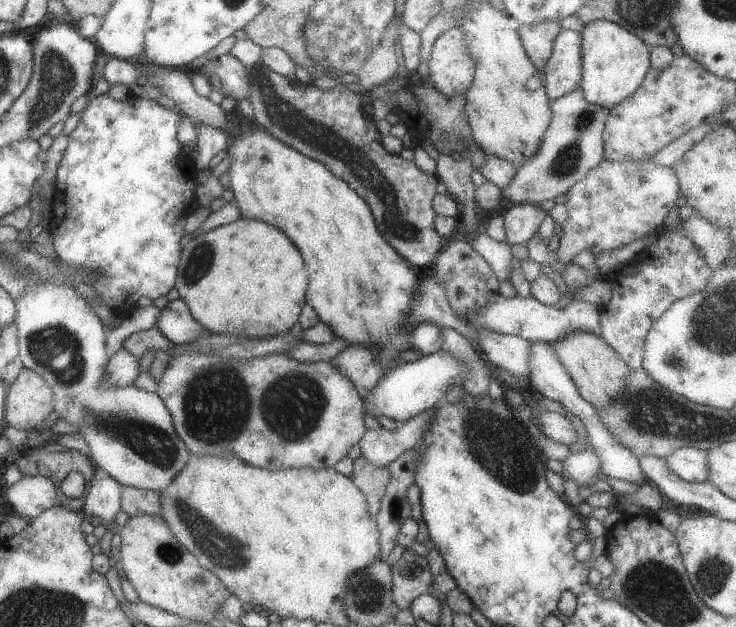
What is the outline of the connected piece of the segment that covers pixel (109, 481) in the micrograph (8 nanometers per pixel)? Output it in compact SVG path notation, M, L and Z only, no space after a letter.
M99 467L94 469L92 477L83 490L83 504L80 508L85 518L97 516L106 529L120 510L121 485Z

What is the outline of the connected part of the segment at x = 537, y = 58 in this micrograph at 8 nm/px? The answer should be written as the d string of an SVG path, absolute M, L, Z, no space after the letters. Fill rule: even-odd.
M558 21L538 22L530 25L516 24L521 46L537 70L540 70L549 58L553 39L560 30Z

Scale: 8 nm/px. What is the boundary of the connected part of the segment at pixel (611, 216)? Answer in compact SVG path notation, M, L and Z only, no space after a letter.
M651 158L642 161L602 159L567 191L567 200L564 203L567 219L561 226L559 246L554 253L557 262L566 265L581 250L589 250L591 254L596 255L605 250L621 248L624 244L637 240L651 231L661 229L663 219L669 208L674 206L673 201L677 198L677 194L679 187L672 167L654 164Z

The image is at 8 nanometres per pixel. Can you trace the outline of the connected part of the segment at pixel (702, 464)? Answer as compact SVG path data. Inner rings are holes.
M681 447L664 457L667 468L677 478L688 483L707 481L708 466L706 450L693 447Z

